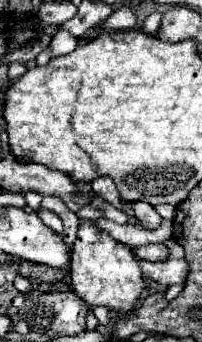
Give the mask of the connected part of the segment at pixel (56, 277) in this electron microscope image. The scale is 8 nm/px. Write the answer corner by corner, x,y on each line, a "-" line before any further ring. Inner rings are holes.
22,261
20,263
20,275
28,277
28,279
34,279
34,281
42,281
42,283
44,281
56,283
56,281
62,281
68,275
68,269
58,271
58,269
52,269
52,267
42,267
42,265
36,265
36,263

